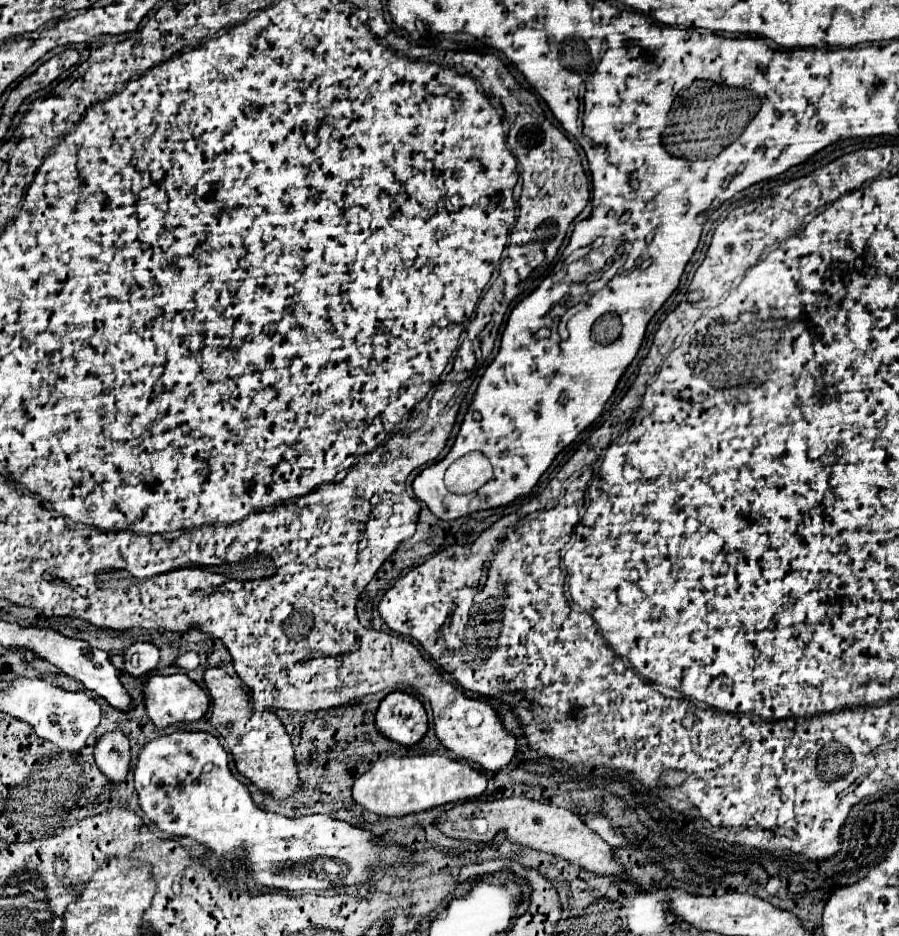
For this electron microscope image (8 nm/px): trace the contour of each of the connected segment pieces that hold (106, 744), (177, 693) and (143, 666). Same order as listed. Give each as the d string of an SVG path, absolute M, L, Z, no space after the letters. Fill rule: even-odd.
M112 730L100 736L94 744L94 758L98 768L112 780L124 782L130 770L130 744L122 730Z
M172 674L172 676L150 676L144 686L144 702L146 702L146 714L148 718L158 726L166 728L176 722L194 722L200 720L208 710L208 694L192 682L186 674Z
M134 642L122 652L122 656L124 656L124 670L130 676L138 678L146 676L158 664L160 650L150 642Z

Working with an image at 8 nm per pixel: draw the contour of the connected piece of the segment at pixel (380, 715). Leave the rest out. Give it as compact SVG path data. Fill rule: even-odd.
M406 692L388 694L376 712L376 728L380 734L404 746L422 740L428 730L428 718L422 702Z

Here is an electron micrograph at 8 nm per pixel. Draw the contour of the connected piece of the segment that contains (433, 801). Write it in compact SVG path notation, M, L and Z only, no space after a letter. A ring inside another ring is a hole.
M408 754L408 756L388 756L378 760L370 772L360 776L352 786L352 796L356 804L378 814L378 816L408 816L412 812L424 812L448 802L472 800L484 794L486 776L466 762L452 760L448 756L434 754Z

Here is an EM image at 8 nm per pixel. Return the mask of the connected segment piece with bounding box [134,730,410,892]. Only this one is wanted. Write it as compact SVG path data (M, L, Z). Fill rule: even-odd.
M178 730L178 732L172 732L172 734L164 734L164 736L158 736L150 742L146 742L140 750L140 756L138 756L138 764L134 768L134 786L136 786L136 792L138 792L138 798L140 798L140 806L144 810L144 814L166 834L172 834L172 836L188 836L188 838L194 838L198 840L200 844L204 844L206 848L210 848L218 858L226 858L230 862L246 862L250 864L248 866L248 888L256 888L256 886L266 886L266 888L278 888L278 890L288 890L288 892L300 892L300 890L330 890L330 888L344 888L344 880L346 880L346 886L358 886L358 884L364 884L368 882L368 876L370 876L370 870L374 866L380 866L380 864L394 864L396 860L404 860L404 862L410 862L410 850L408 848L402 848L402 846L386 846L384 842L372 842L372 834L368 830L360 830L356 826L350 826L346 822L340 822L340 820L334 820L330 816L304 816L304 818L284 818L280 814L274 814L274 812L266 812L266 810L260 810L252 798L250 798L250 792L248 788L236 780L230 772L230 766L228 766L228 754L226 750L220 746L220 742L208 734L208 732L188 732L188 730Z

